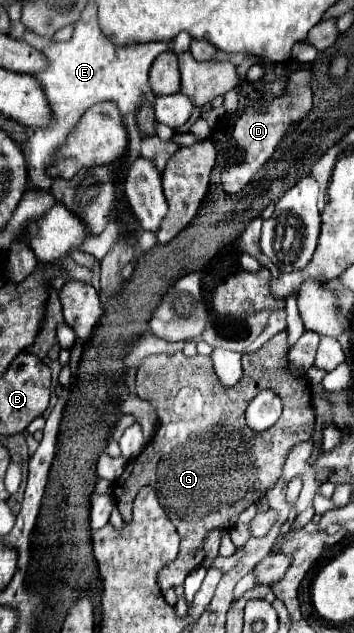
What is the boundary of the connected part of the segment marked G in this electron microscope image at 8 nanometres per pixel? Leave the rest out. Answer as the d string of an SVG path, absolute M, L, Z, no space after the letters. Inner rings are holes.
M285 331L277 333L273 339L269 339L269 341L267 341L261 349L257 349L255 353L243 355L243 377L241 377L241 381L239 381L237 385L233 385L233 387L225 387L225 385L219 383L219 377L217 377L217 373L215 373L215 369L213 369L211 357L203 357L203 355L185 357L183 353L175 353L175 355L153 355L153 357L147 357L147 359L139 365L139 369L137 369L137 389L135 389L135 391L137 391L137 395L139 395L141 399L147 399L147 401L155 403L157 415L159 415L159 429L157 429L155 437L147 443L147 447L143 449L143 453L141 453L137 459L133 459L133 461L127 463L123 475L115 481L115 491L113 491L113 493L115 493L117 501L119 501L119 511L121 511L121 515L123 515L125 521L131 519L133 499L135 499L139 487L143 487L143 485L153 485L159 497L175 497L175 515L179 515L179 531L183 531L183 541L181 541L181 549L179 549L179 555L177 555L175 563L169 563L169 565L159 573L159 587L161 587L161 591L165 593L169 587L179 587L179 585L185 581L185 577L187 577L193 569L197 569L197 567L203 563L203 559L205 559L205 555L203 555L203 539L205 539L207 531L213 531L213 529L231 529L231 527L237 523L237 517L239 517L249 505L257 503L269 489L273 489L273 487L277 485L277 481L279 481L279 477L281 477L283 463L285 463L289 451L291 451L297 443L311 441L315 413L313 413L313 407L311 407L311 387L309 387L309 381L305 381L303 375L299 377L299 375L293 375L293 373L289 371L289 363L287 363L287 333L285 333ZM261 389L271 389L271 391L275 391L275 393L281 397L281 401L283 401L283 415L279 417L279 421L277 421L273 427L269 427L269 429L265 429L265 431L259 433L259 431L251 431L251 429L243 423L243 419L245 419L245 407L249 405L249 401L251 401Z

